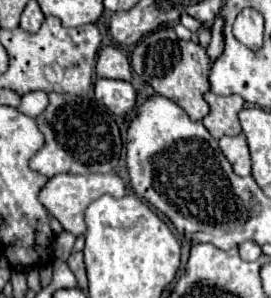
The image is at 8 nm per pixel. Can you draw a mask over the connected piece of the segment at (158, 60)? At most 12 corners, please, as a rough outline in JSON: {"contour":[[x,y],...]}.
{"contour":[[160,28],[136,44],[134,72],[190,120],[210,112],[212,60]]}

